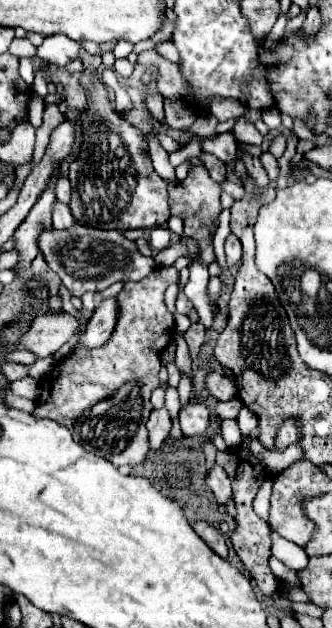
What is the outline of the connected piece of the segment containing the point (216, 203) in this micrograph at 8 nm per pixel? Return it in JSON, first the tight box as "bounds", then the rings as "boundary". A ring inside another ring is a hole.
{"bounds":[168,166,220,264],"boundary":[[[192,166],[188,170],[188,178],[184,182],[168,184],[170,194],[170,212],[172,216],[180,216],[184,220],[184,236],[194,238],[200,246],[200,262],[210,264],[214,260],[212,236],[218,228],[218,214],[220,214],[220,198],[218,198],[218,182],[214,182],[208,170],[200,166]]]}

